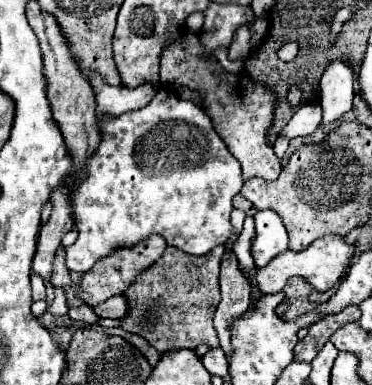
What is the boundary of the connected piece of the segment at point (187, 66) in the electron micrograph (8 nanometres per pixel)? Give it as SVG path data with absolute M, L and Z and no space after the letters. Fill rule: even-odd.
M191 32L181 34L177 42L167 42L161 54L161 82L165 86L189 86L201 92L203 108L209 114L215 132L223 138L229 152L243 168L243 180L275 180L281 172L281 162L277 160L273 148L267 144L267 128L273 122L275 96L263 86L251 82L245 72L229 74L215 58L199 58L199 54L199 40Z

